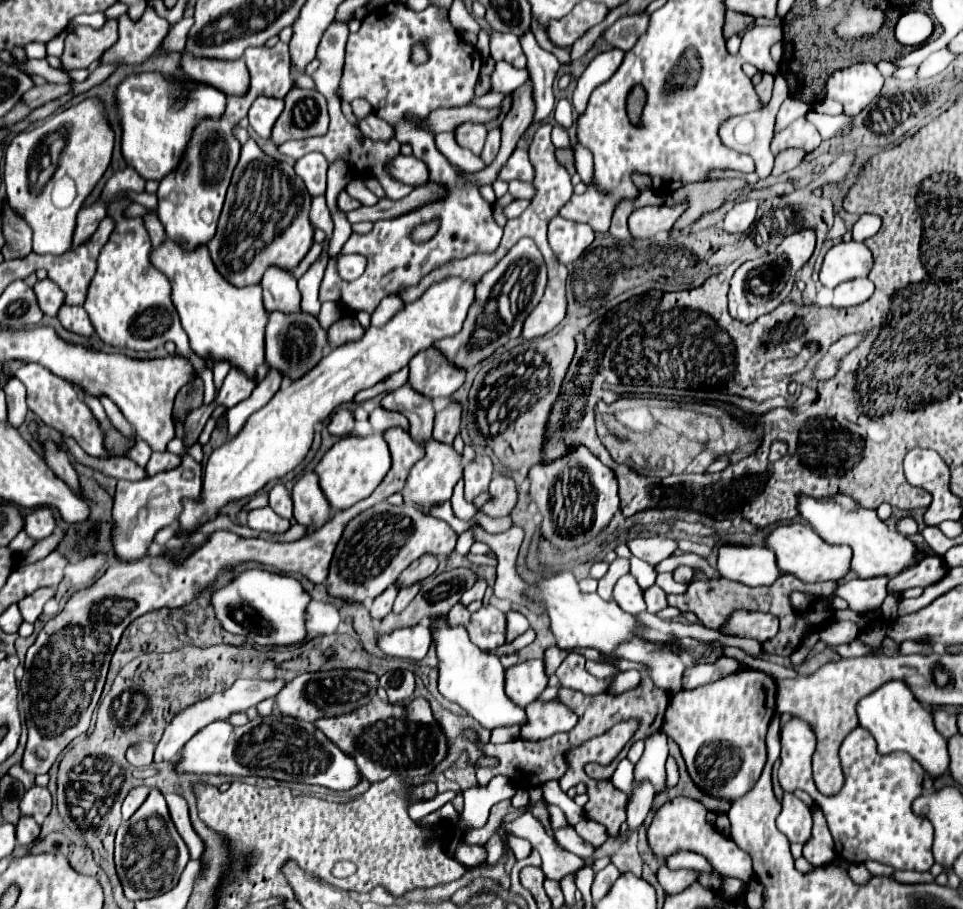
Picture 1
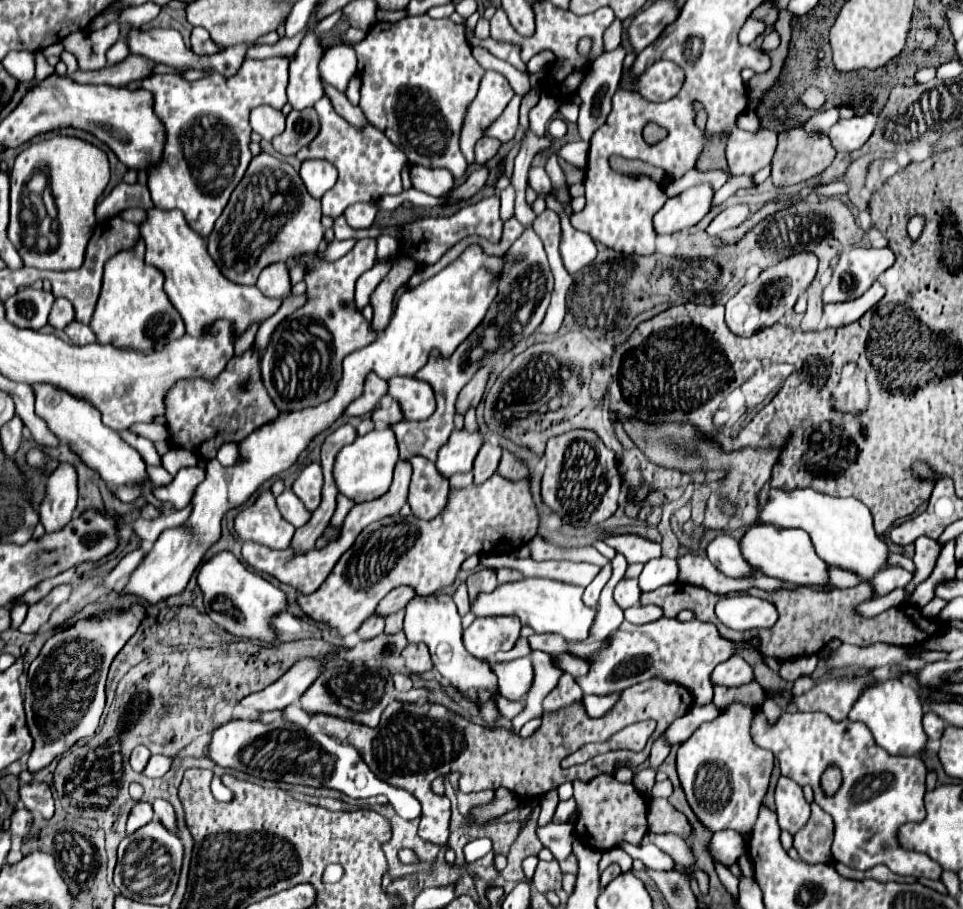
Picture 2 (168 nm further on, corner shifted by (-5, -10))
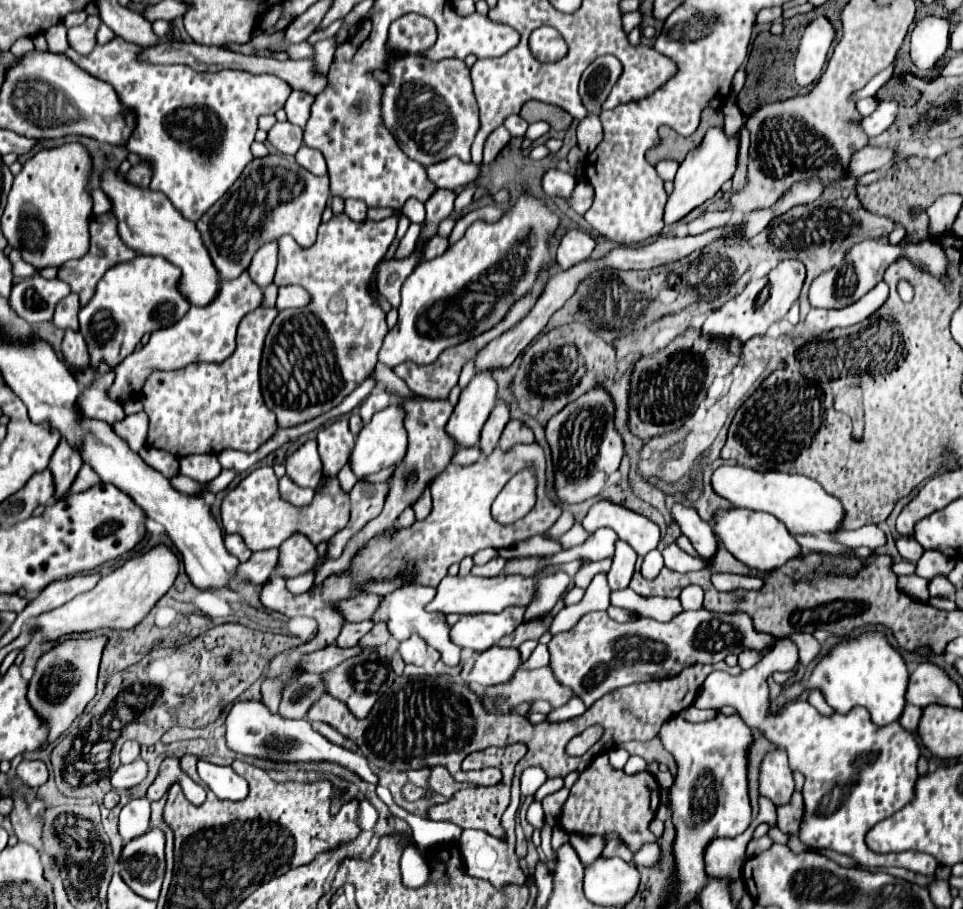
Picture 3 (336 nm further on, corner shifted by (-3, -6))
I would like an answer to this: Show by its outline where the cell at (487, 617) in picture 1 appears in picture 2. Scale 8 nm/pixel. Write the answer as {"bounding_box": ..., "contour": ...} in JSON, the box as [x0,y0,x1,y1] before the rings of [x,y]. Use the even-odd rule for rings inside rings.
{"bounding_box":[463,617,521,661],"contour":[[[483,617],[475,619],[463,631],[465,649],[485,661],[491,661],[497,651],[509,651],[519,639],[521,623],[515,617]]]}

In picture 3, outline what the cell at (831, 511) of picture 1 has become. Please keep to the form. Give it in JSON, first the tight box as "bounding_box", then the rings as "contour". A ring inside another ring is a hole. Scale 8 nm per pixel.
{"bounding_box":[711,465,845,535],"contour":[[[721,465],[711,477],[717,495],[731,501],[735,507],[765,511],[775,515],[793,535],[831,535],[843,529],[845,507],[829,495],[817,481],[801,475],[787,475],[781,471],[753,471],[741,465]]]}

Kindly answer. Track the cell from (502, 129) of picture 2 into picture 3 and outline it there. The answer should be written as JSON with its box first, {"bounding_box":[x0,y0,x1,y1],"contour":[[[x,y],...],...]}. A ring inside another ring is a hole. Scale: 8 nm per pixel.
{"bounding_box":[505,115,529,137],"contour":[[[509,115],[509,119],[505,119],[505,129],[513,135],[513,137],[523,137],[525,135],[525,131],[527,131],[527,127],[529,127],[529,123],[521,117],[521,115]]]}

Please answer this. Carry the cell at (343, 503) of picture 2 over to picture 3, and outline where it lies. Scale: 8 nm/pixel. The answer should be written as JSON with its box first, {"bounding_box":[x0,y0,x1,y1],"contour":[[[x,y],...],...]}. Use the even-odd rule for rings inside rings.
{"bounding_box":[339,465,357,493],"contour":[[[345,465],[341,471],[339,471],[339,485],[341,485],[341,489],[345,491],[345,493],[349,493],[351,489],[353,489],[353,485],[357,483],[357,477],[353,475],[353,471],[349,469],[349,465]]]}

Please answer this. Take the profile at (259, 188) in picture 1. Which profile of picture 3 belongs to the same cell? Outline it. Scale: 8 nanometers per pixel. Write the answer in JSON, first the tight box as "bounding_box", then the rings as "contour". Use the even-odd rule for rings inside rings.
{"bounding_box":[197,155,327,279],"contour":[[[267,155],[247,163],[231,189],[197,221],[197,229],[221,279],[237,279],[241,271],[247,271],[261,243],[291,235],[299,245],[309,247],[315,241],[327,199],[327,177],[315,177],[283,155]]]}

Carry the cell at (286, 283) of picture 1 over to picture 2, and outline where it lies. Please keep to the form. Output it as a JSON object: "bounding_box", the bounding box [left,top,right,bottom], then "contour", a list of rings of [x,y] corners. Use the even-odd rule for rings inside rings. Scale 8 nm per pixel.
{"bounding_box":[255,261,291,297],"contour":[[[281,261],[267,265],[261,271],[255,287],[265,297],[283,297],[283,295],[289,295],[291,293],[291,285],[289,285],[289,269],[287,269],[287,265],[281,263]]]}

